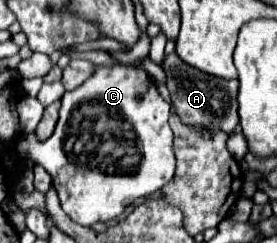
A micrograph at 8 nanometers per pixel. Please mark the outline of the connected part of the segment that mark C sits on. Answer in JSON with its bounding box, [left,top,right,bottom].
[16,58,175,226]

